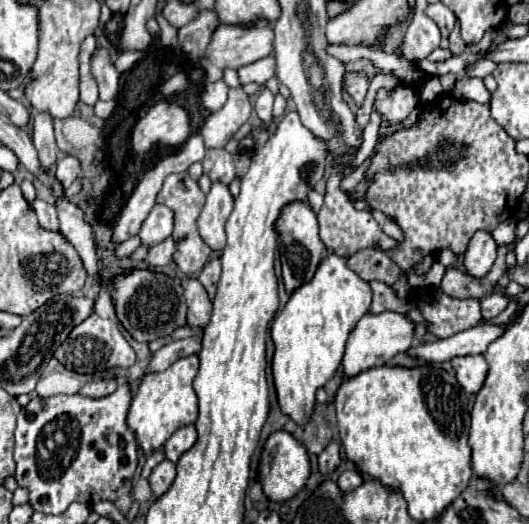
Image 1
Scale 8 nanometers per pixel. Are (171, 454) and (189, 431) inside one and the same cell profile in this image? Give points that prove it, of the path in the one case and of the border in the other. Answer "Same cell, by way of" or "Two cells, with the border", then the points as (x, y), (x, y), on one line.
Same cell, by way of (168, 448), (181, 433)

